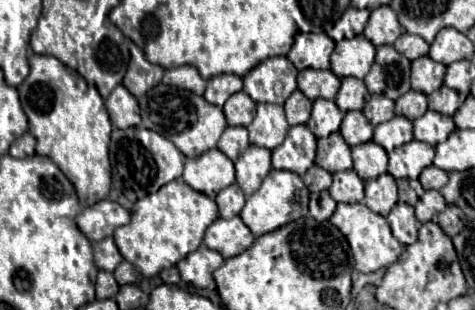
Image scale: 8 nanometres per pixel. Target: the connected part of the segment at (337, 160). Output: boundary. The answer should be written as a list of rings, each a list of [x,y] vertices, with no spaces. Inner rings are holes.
[[[336,132],[328,138],[318,140],[318,152],[316,152],[316,164],[322,166],[328,172],[340,172],[352,168],[352,156],[350,146],[344,142],[344,138]]]

